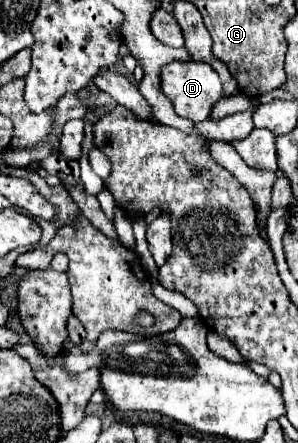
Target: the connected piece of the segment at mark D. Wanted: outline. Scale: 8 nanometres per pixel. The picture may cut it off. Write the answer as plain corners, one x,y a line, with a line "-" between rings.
174,61
174,63
168,63
166,67
162,67
160,79
162,79
162,91
174,103
174,109
178,111
178,115
192,119
196,123
206,121
210,117
214,105
226,97
218,73
208,63

